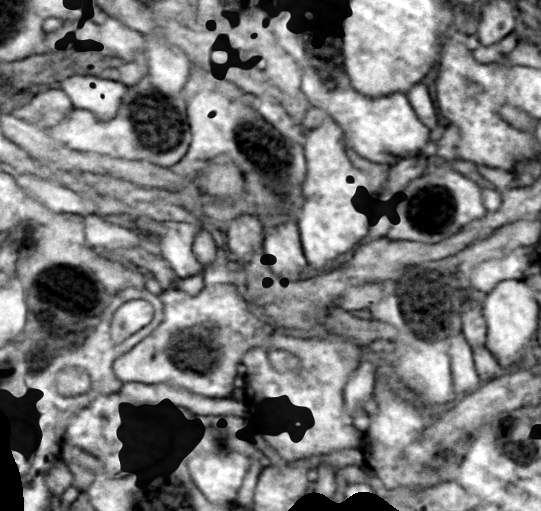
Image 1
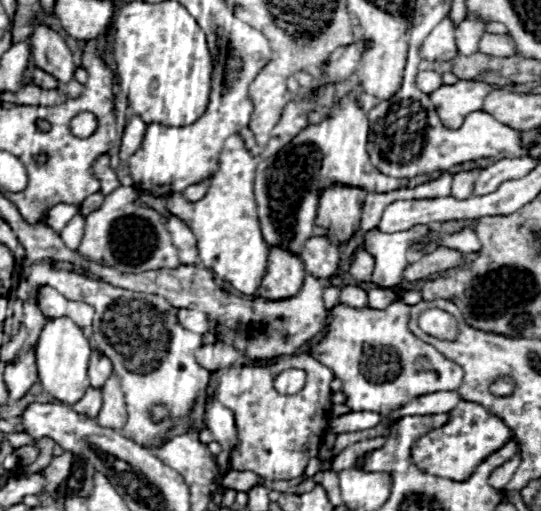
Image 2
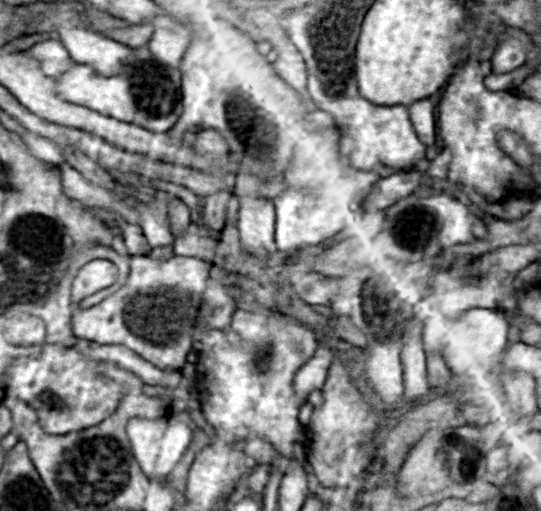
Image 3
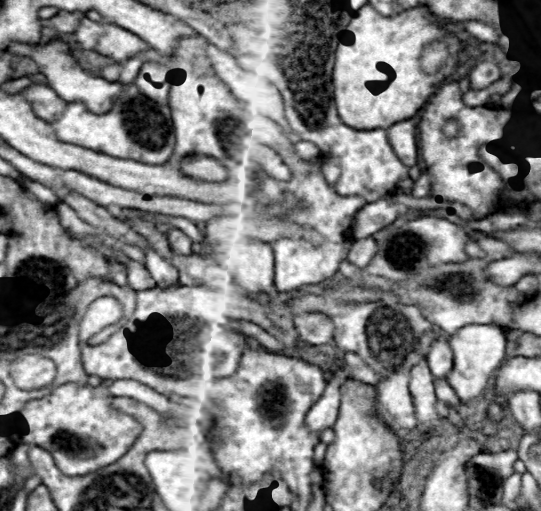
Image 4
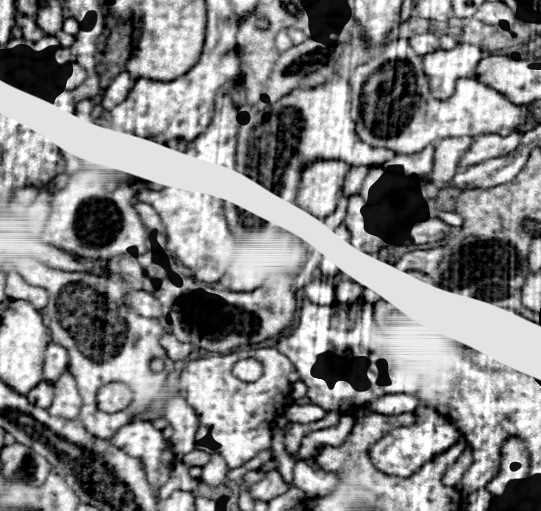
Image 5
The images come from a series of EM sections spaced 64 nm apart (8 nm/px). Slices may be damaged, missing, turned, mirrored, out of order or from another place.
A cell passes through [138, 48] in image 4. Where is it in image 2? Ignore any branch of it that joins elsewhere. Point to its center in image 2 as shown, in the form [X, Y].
[441, 46]

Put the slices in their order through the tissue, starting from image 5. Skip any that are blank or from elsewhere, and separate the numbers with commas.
5, 2, 1, 3, 4

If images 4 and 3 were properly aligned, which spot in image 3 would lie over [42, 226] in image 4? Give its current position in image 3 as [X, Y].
[43, 184]

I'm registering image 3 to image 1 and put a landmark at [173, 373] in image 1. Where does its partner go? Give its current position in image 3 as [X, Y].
[128, 338]

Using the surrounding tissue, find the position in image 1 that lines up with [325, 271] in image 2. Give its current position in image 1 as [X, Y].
[242, 255]

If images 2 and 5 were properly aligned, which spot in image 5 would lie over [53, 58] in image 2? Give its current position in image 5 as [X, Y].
[41, 9]

